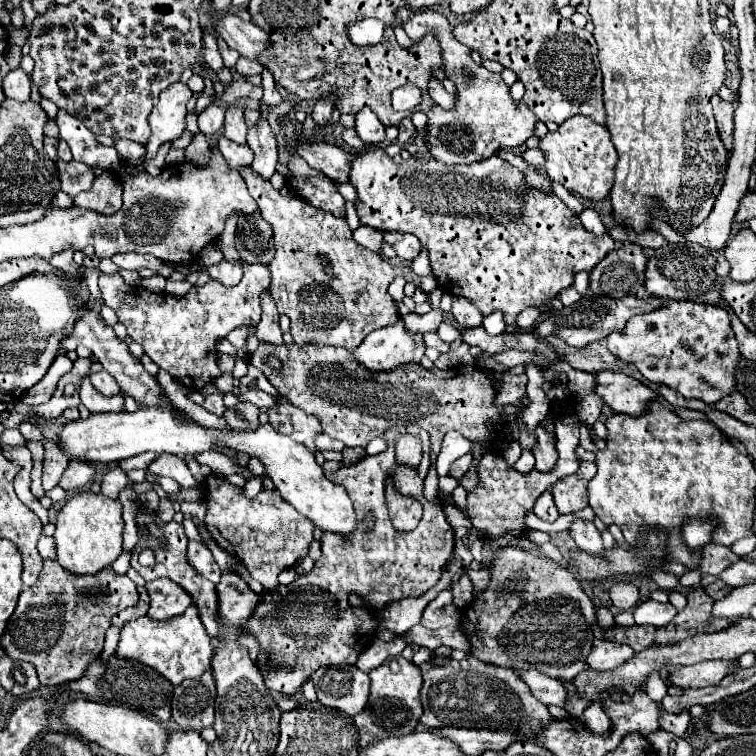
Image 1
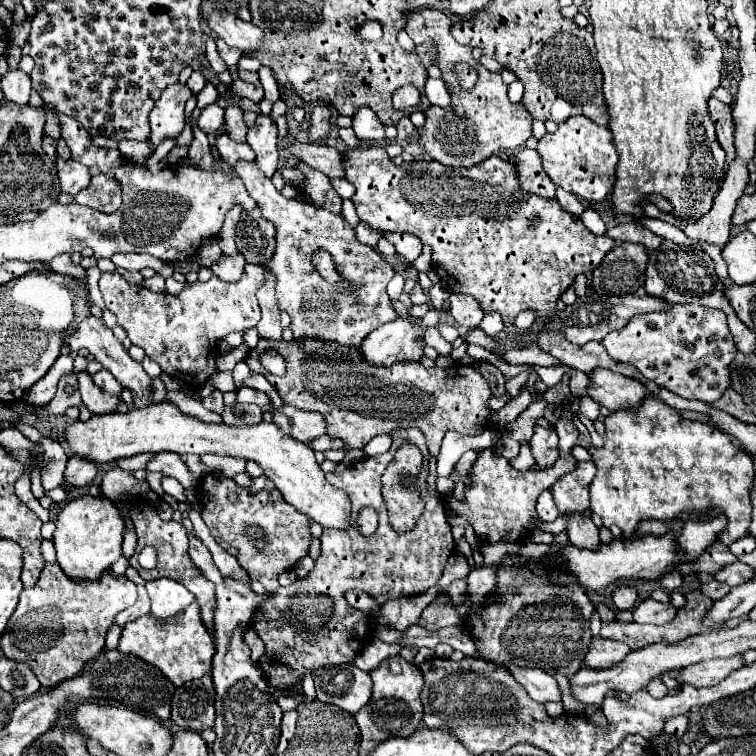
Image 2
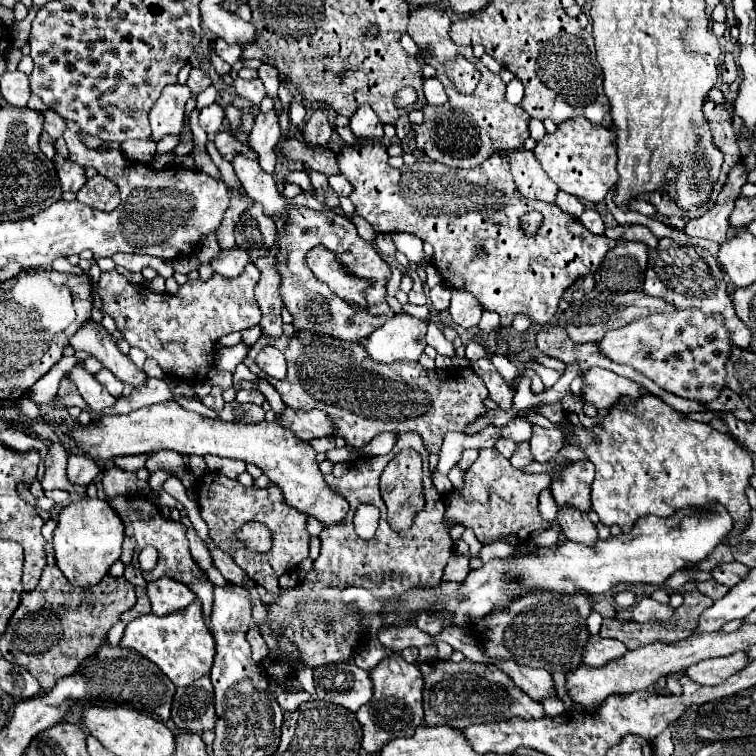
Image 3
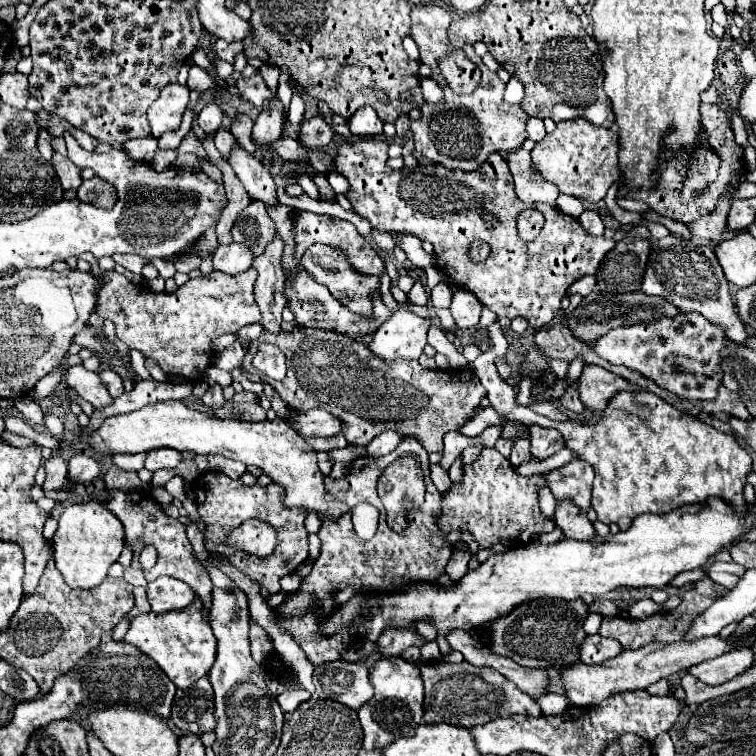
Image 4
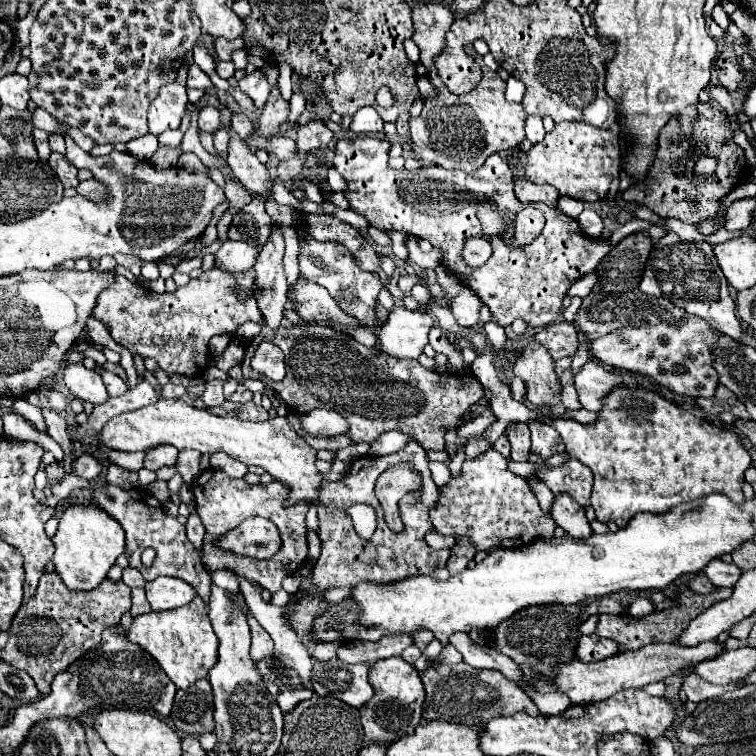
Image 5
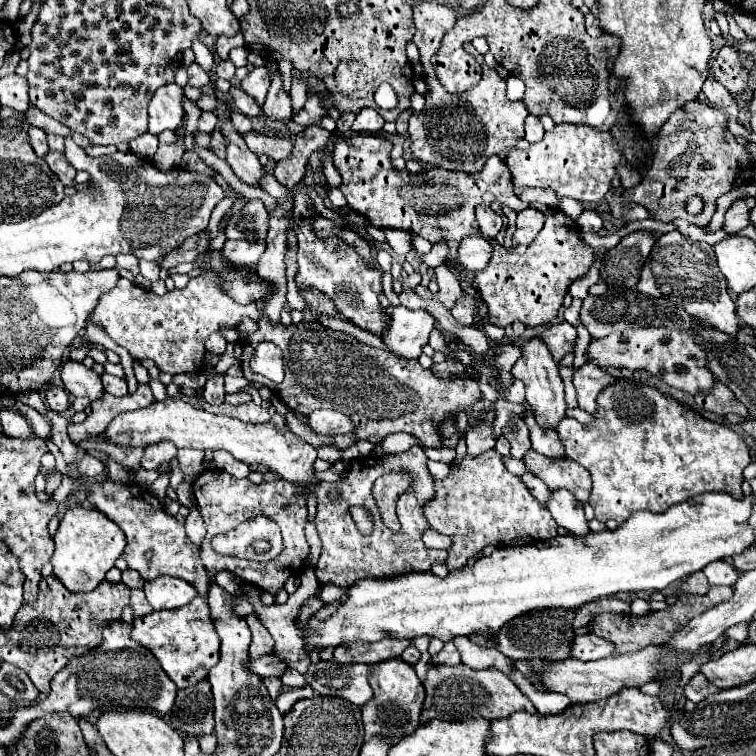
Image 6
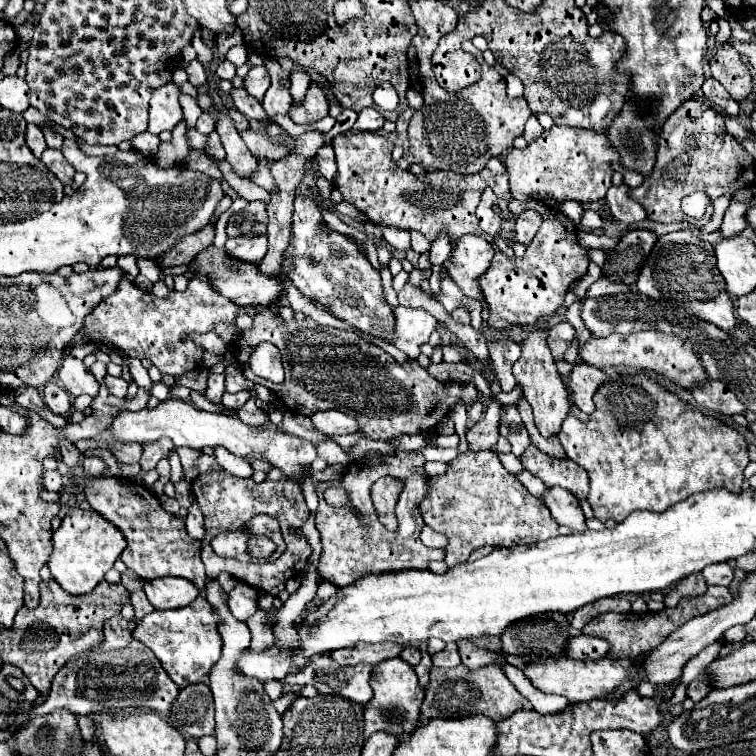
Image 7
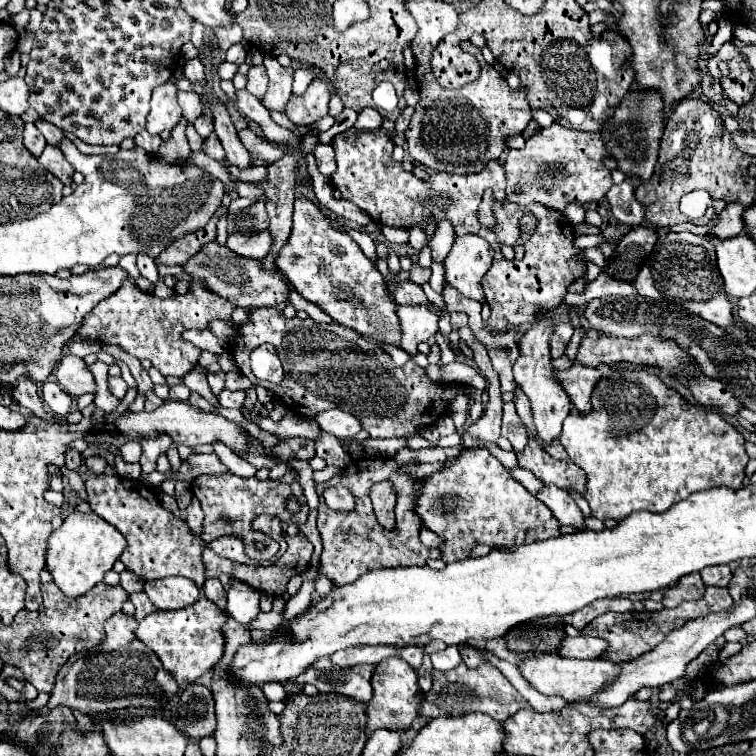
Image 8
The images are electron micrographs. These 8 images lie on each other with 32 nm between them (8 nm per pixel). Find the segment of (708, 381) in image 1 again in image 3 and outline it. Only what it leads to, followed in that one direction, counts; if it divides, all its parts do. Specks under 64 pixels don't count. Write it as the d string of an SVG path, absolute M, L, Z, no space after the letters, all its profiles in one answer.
M676 308L674 312L642 316L624 328L608 332L598 344L612 362L636 368L676 396L712 402L726 388L724 364L732 354L732 338L720 314L704 316L698 308Z

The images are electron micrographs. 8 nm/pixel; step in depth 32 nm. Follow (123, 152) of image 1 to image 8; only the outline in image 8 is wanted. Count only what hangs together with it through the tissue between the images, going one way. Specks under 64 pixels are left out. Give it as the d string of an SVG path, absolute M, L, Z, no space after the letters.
M140 132L136 138L134 138L134 144L136 146L140 146L140 148L144 148L150 156L154 156L156 152L158 152L158 146L160 146L160 142L162 142L162 138L160 136L152 136L150 132Z

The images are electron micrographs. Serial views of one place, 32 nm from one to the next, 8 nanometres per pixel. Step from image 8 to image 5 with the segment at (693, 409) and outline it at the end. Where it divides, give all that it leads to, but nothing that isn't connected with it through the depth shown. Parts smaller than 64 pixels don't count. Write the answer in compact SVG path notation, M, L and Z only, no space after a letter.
M492 322L484 326L488 340L492 340L492 346L496 346L492 352L482 352L470 366L474 376L492 392L490 396L490 408L496 414L496 421L490 425L484 432L483 436L492 444L503 435L508 422L524 422L528 424L530 420L551 425L556 428L562 436L562 442L566 446L566 452L588 464L594 472L594 488L592 488L592 508L596 510L596 518L600 522L616 522L620 528L630 522L632 516L638 512L652 512L652 514L664 514L672 510L674 506L682 502L690 502L696 498L704 498L708 494L724 494L732 498L732 502L742 504L742 484L744 484L744 472L750 468L752 458L746 452L746 448L740 444L740 438L732 430L720 430L714 424L708 424L688 410L668 402L656 392L648 392L644 388L616 388L612 394L604 398L604 408L598 412L598 420L592 424L578 424L576 420L549 420L543 418L536 412L530 412L530 408L522 402L516 402L512 398L512 390L508 384L502 382L498 376L498 370L494 366L494 360L501 357L506 352L506 335L505 330L498 324Z

